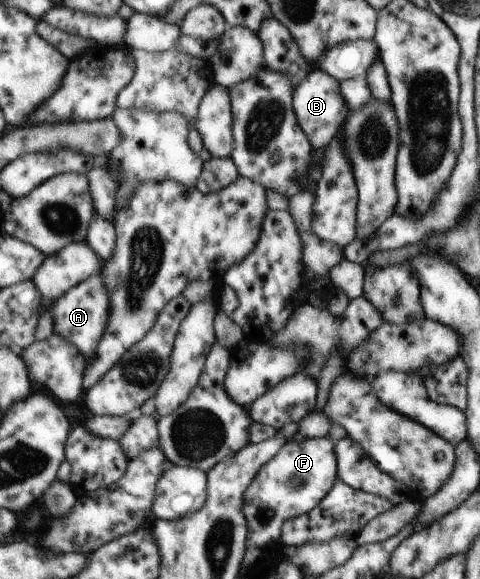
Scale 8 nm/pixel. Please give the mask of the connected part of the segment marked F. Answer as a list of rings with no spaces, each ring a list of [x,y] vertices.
[[[301,439],[299,443],[287,440],[271,461],[265,463],[245,491],[243,514],[247,523],[247,546],[263,547],[271,539],[281,536],[285,521],[312,511],[333,488],[337,476],[334,442],[321,439]]]

